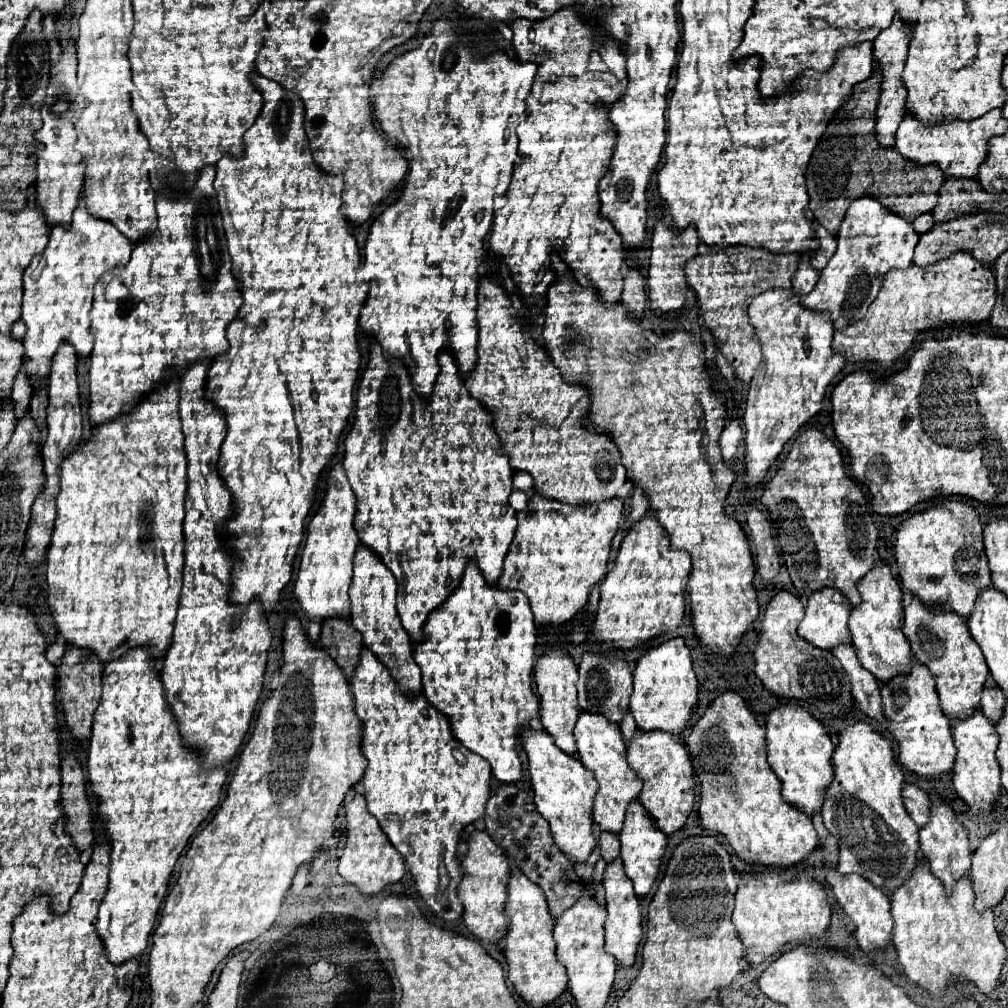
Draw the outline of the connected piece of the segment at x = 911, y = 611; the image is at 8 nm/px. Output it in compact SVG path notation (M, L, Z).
M913 597L911 605L905 607L903 633L911 643L915 659L931 671L937 685L941 709L949 719L961 719L963 715L971 715L975 707L981 707L981 691L985 687L989 671L979 645L971 639L969 627L959 615L925 607L917 597Z

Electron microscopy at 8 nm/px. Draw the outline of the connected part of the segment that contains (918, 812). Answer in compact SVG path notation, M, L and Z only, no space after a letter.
M905 785L905 787L903 787L903 801L905 801L907 813L911 815L911 819L913 819L919 827L927 825L929 811L931 811L929 795L927 795L925 791L921 791L919 787L915 787L915 785Z

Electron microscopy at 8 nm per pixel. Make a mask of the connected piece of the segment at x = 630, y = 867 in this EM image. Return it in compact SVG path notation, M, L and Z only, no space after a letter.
M633 801L627 809L625 825L623 825L623 831L619 833L619 841L621 841L621 859L623 859L625 875L633 881L635 895L639 899L643 899L651 891L651 887L659 875L659 867L661 867L665 849L667 849L667 837L663 831L657 829L657 825L653 825L653 821L649 819L643 805Z

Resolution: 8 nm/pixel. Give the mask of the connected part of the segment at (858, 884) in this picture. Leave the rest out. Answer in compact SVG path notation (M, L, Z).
M829 871L827 873L827 883L837 899L837 903L843 907L845 915L851 919L855 925L855 939L861 951L877 951L877 949L893 949L891 945L891 931L893 931L893 919L891 919L891 903L889 897L873 887L867 879L859 877L857 873L843 877L839 871Z

